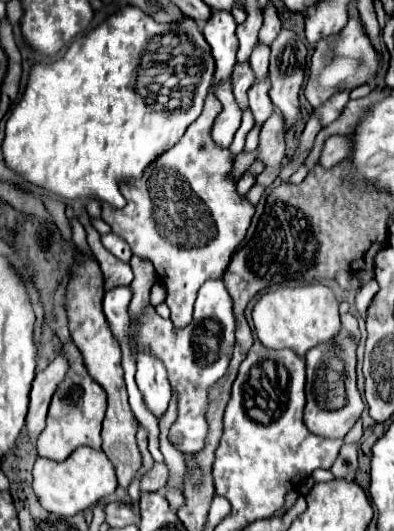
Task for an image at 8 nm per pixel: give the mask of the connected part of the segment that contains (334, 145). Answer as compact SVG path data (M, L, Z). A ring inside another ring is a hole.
M331 136L325 140L325 146L321 150L321 156L319 156L319 164L323 168L333 168L339 160L347 158L349 154L349 138L345 136Z

